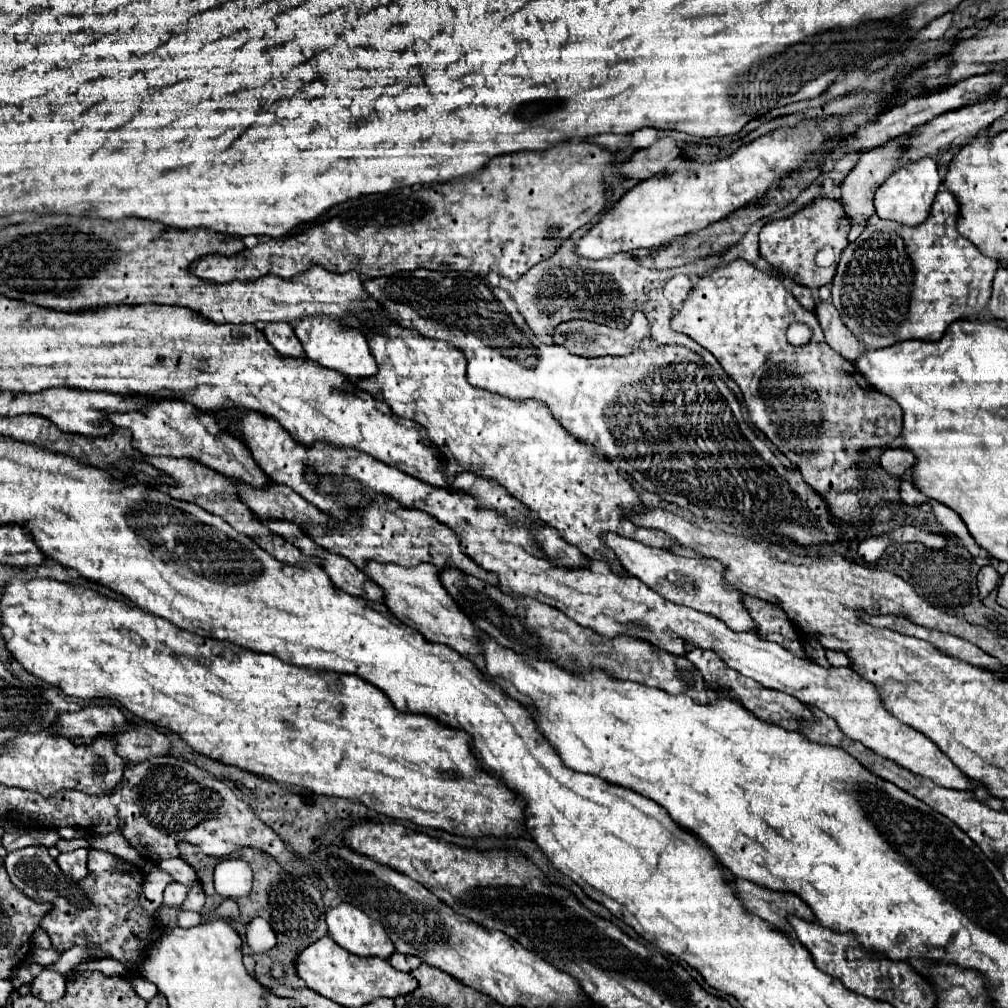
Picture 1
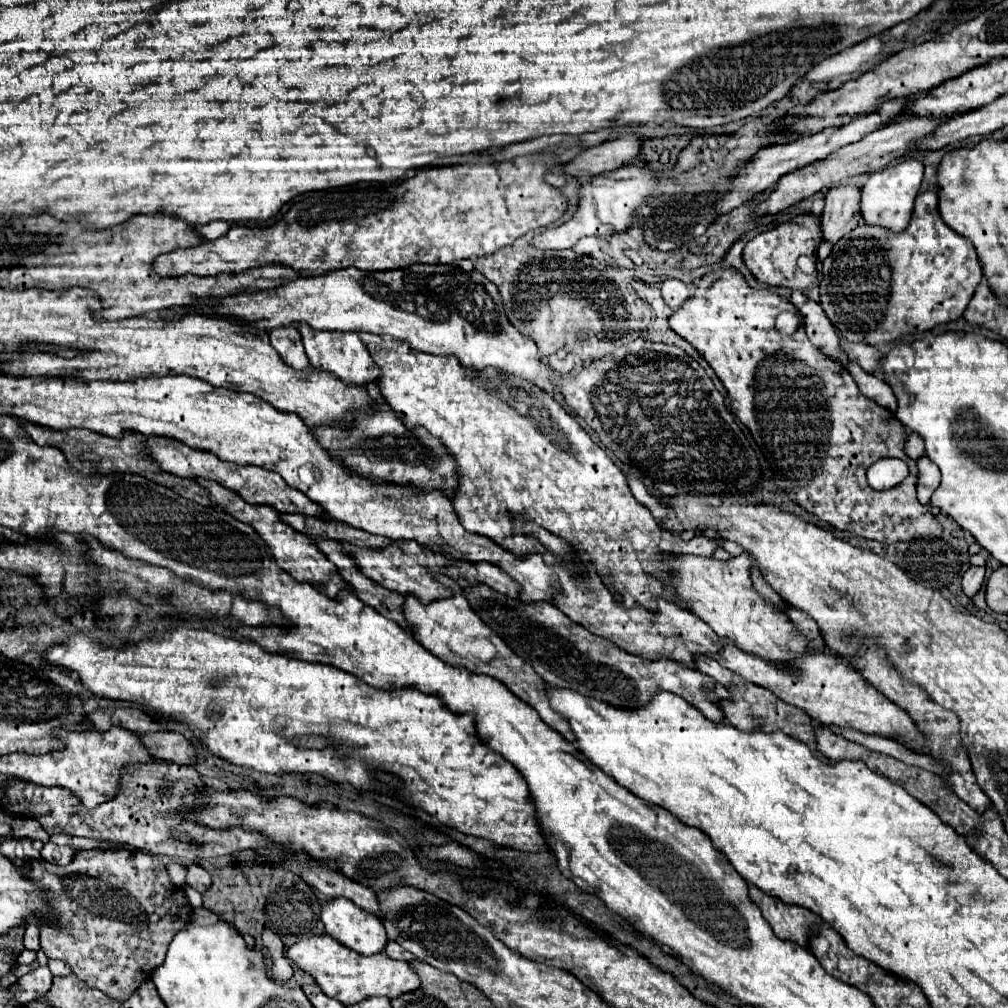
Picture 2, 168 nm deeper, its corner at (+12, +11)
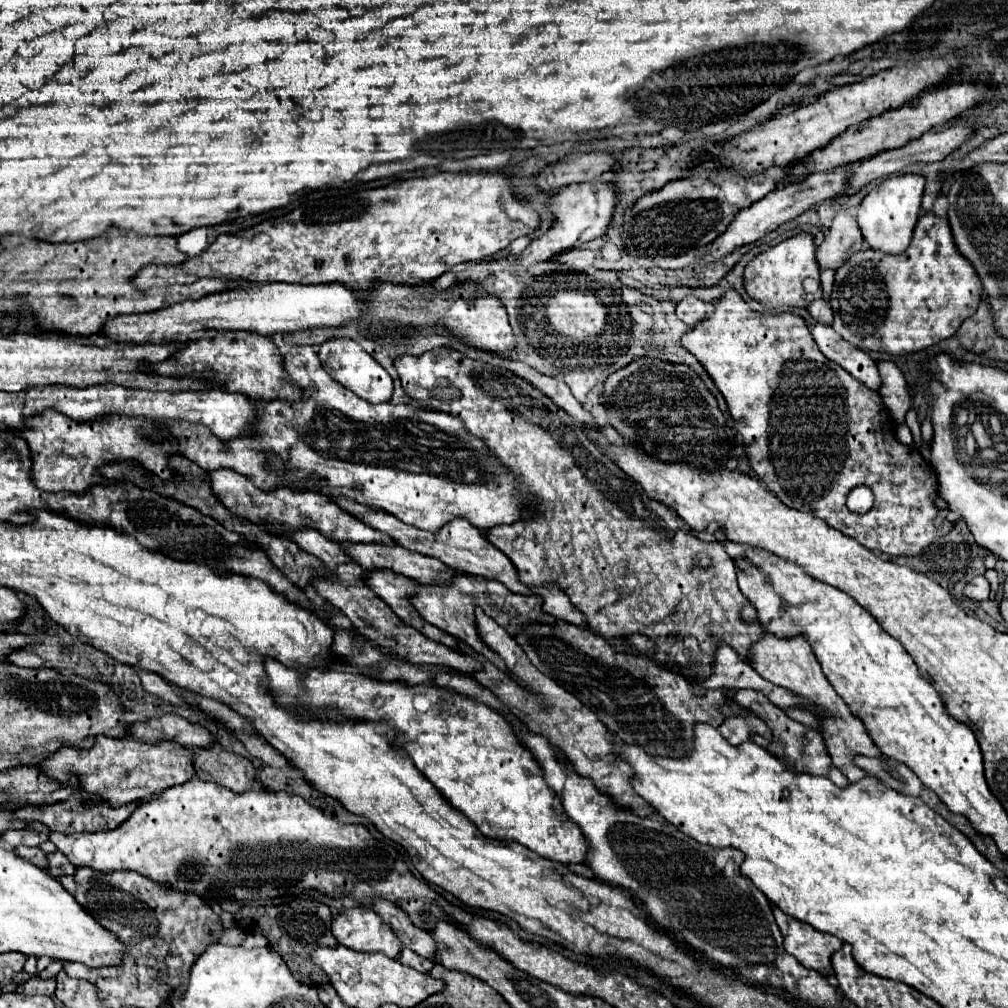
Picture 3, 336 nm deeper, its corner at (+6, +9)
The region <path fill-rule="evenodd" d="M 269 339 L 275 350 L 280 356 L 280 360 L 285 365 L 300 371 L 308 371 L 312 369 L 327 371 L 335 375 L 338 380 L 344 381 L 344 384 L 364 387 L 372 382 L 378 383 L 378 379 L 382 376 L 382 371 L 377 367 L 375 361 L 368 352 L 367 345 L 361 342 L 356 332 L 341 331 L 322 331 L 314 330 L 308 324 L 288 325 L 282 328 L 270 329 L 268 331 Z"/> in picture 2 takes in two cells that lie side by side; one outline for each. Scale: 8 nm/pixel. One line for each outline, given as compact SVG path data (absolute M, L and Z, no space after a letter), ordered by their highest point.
M299 324L297 327L312 369L327 371L348 385L364 387L372 382L378 383L382 371L373 361L367 345L361 342L358 333L314 330L308 324Z
M296 325L270 329L269 339L285 365L300 371L312 370Z

